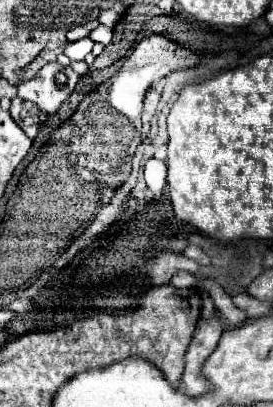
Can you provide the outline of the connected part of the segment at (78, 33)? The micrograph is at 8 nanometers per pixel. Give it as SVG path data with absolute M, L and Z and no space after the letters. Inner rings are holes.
M93 19L93 21L89 21L89 23L83 23L83 25L77 25L77 27L73 27L73 29L67 33L67 39L69 39L69 41L83 39L83 37L87 37L87 35L89 35L89 31L91 31L91 29L95 29L97 25L99 25L99 21L97 21L97 19Z

